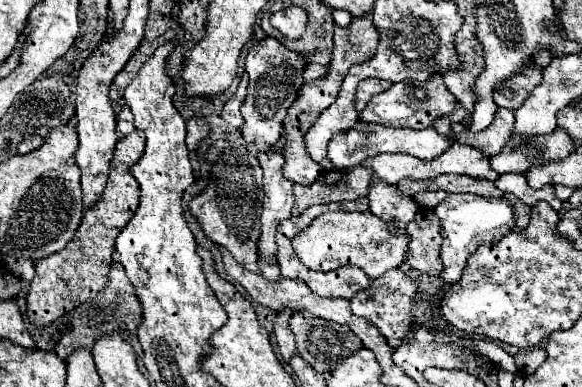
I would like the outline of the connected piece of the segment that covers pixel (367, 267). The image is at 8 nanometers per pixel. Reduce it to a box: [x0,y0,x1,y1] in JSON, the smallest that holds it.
[292,210,408,280]

